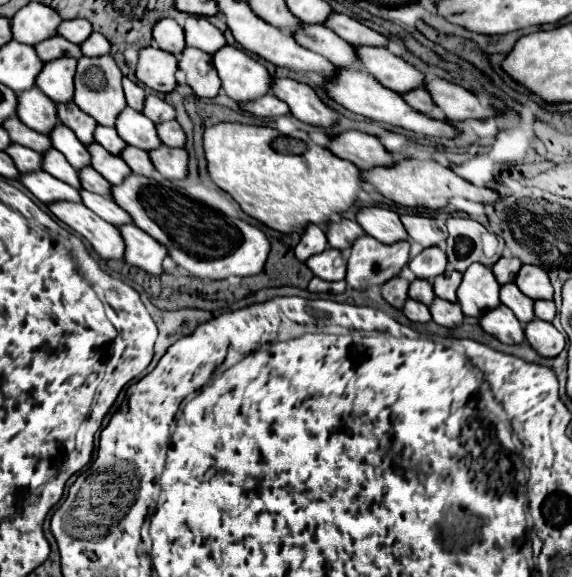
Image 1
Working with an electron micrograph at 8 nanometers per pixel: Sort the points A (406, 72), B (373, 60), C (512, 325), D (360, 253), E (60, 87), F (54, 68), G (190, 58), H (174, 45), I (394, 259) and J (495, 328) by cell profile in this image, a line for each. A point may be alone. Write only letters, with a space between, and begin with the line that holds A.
A B
C J
D I
E F
G
H

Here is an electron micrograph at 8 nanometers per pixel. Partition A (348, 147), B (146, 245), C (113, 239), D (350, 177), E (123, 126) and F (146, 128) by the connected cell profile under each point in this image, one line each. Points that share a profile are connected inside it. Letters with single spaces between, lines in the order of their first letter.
A
B
C
D
E F

